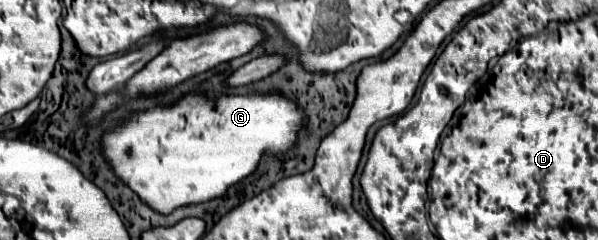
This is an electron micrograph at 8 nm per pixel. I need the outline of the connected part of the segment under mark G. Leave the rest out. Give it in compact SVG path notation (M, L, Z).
M250 93L250 95L224 95L220 101L188 95L170 107L152 107L146 113L136 113L128 123L106 133L102 139L104 155L114 173L154 211L168 215L188 203L202 203L222 197L226 189L248 177L264 151L284 153L298 139L304 117L298 105L278 93Z

